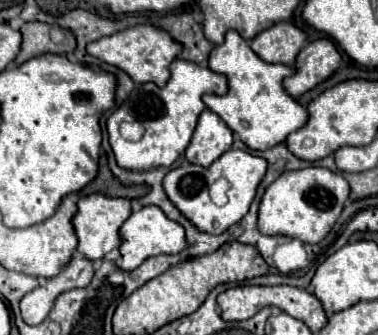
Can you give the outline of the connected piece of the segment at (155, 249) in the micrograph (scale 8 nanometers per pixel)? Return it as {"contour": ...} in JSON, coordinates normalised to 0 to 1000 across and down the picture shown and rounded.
{"contour":[[[378,615],[357,627],[320,675],[320,734],[315,734],[320,764],[304,776],[304,788],[320,806],[357,806],[378,776],[399,764],[468,758],[474,746],[484,746],[484,734],[495,734],[484,675],[474,675],[468,663],[452,663],[431,639],[431,627],[421,627],[421,615]]]}

